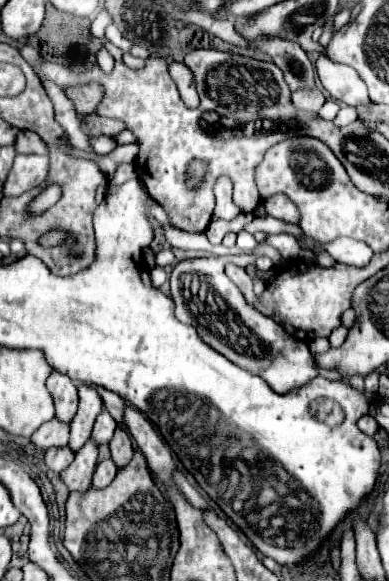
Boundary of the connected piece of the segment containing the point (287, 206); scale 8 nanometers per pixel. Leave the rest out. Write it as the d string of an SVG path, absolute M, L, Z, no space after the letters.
M273 195L265 199L265 209L267 209L267 215L271 217L277 217L287 223L299 223L299 211L285 195Z

